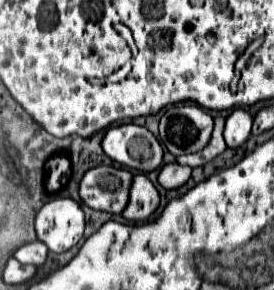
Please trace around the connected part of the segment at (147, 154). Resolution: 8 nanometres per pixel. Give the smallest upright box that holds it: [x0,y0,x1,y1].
[101,123,163,173]

